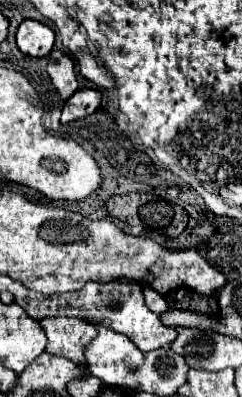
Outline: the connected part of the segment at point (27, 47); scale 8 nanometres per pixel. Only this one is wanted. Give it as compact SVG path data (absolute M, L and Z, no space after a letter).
M25 19L19 25L17 31L17 47L31 57L45 57L51 53L53 49L53 41L55 41L55 33L51 27L33 21L33 19Z

